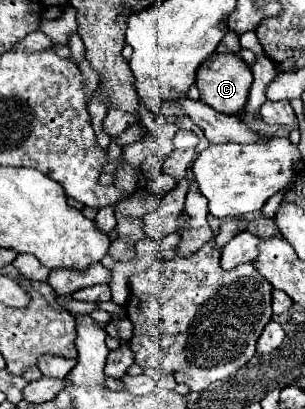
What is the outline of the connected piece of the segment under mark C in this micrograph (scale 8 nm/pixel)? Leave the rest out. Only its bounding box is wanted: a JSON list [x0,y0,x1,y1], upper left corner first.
[195,52,253,114]

